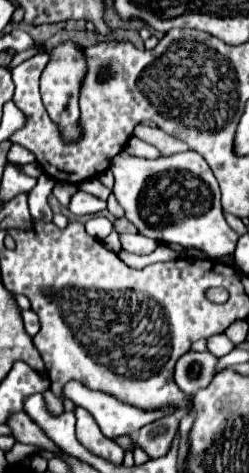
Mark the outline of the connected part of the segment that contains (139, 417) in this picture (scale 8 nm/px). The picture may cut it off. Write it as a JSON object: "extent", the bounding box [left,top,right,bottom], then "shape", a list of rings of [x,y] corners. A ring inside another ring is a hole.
{"extent":[63,381,175,439],"shape":[[[75,381],[63,387],[63,395],[67,395],[67,399],[71,399],[75,405],[87,409],[95,417],[103,435],[111,439],[117,439],[119,435],[133,437],[133,433],[137,433],[143,425],[175,413],[175,407],[161,407],[159,411],[139,411],[139,407],[119,403],[119,399],[107,393],[91,391],[89,387],[83,387],[83,383]]]}

